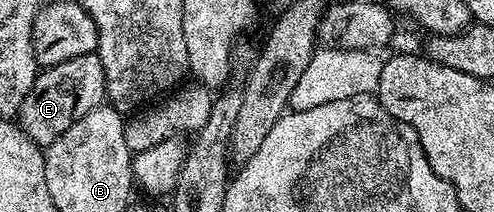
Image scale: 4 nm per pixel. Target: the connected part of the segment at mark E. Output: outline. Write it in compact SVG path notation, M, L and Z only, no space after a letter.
M98 52L65 59L65 63L48 65L36 76L17 118L24 135L40 147L52 145L77 118L89 115L98 105L108 100L105 67L101 67Z

